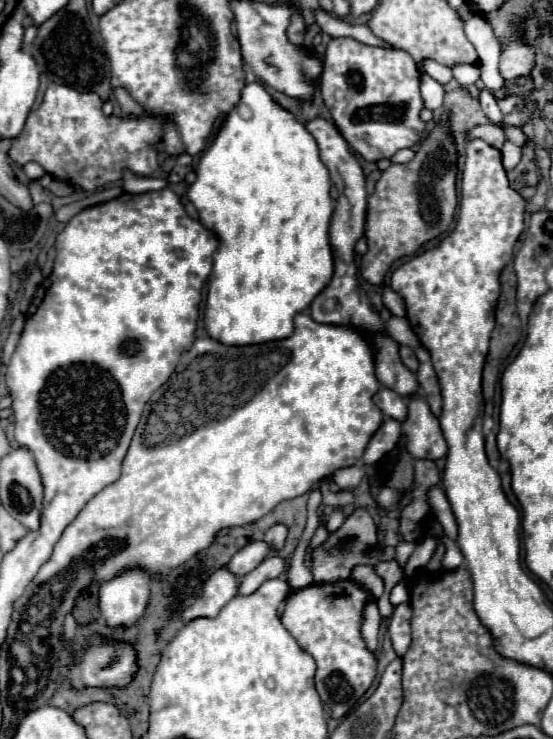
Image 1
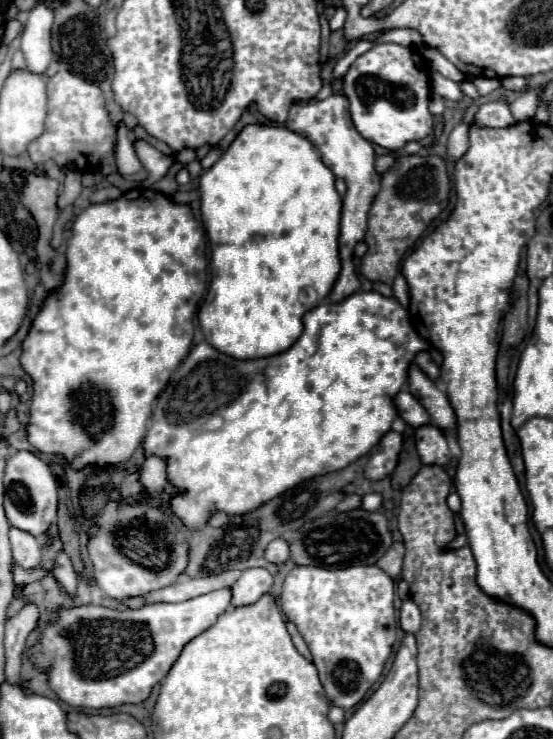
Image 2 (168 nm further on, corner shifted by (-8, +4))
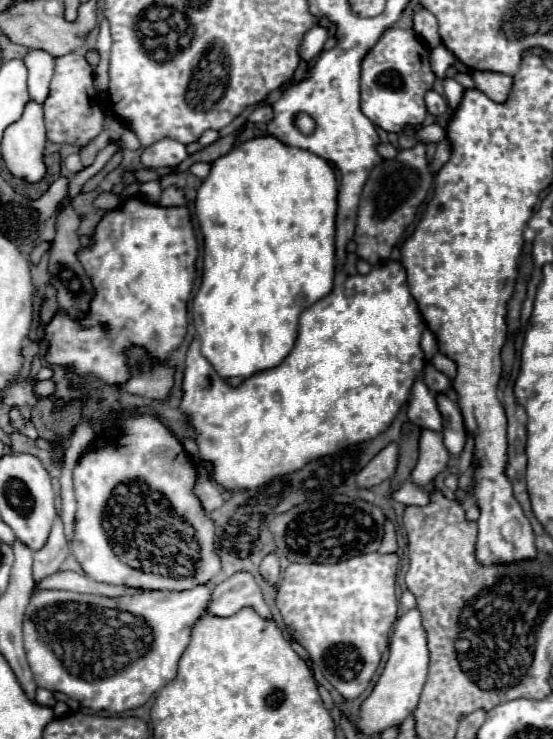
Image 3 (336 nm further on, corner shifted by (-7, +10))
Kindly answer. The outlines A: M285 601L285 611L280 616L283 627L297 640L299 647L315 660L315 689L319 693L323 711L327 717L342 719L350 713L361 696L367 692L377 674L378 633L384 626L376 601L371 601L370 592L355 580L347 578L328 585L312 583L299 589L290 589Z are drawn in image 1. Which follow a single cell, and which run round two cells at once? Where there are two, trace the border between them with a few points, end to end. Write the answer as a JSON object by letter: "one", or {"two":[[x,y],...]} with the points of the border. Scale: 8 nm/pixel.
{"A":{"two":[[371,601],[363,610],[361,637],[374,652]]}}

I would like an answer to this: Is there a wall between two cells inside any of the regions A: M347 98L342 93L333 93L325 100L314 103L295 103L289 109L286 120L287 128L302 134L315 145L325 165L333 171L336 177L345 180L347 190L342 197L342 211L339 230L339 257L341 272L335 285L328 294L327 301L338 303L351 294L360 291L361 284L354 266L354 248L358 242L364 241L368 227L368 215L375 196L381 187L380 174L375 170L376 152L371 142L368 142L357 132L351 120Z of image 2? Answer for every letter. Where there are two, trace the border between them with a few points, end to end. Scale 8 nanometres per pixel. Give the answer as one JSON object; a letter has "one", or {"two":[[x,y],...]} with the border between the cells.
{"A":"one"}

